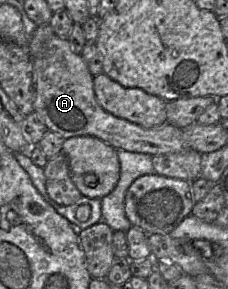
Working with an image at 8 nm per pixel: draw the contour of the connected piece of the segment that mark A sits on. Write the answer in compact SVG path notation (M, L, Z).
M53 34L48 39L30 38L27 46L32 62L32 79L35 91L34 111L48 130L63 139L76 136L93 136L115 149L144 153L152 156L187 150L183 129L164 123L154 128L143 128L105 111L97 102L94 76L80 54L76 54L67 39Z

